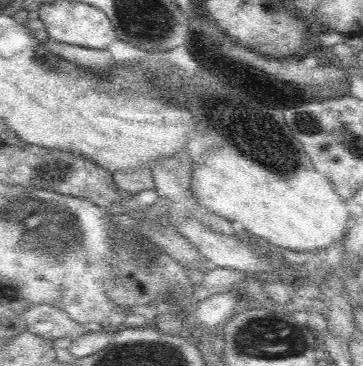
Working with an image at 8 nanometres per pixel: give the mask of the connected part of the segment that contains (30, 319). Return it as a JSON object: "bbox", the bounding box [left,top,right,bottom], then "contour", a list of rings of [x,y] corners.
{"bbox":[20,305,84,341],"contour":[[[30,305],[24,313],[20,313],[20,317],[28,325],[28,333],[50,341],[56,341],[60,337],[76,339],[84,333],[82,325],[74,321],[62,307],[56,309],[52,305]]]}

